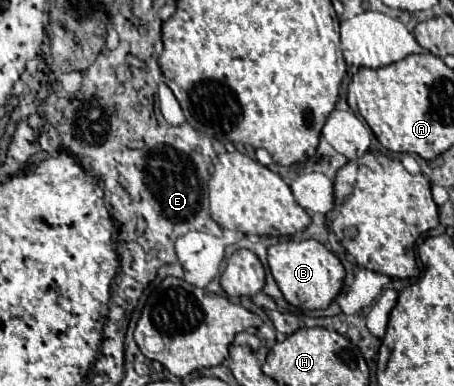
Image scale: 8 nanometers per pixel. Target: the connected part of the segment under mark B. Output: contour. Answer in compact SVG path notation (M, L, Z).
M288 240L268 248L270 272L284 294L286 302L302 310L324 310L338 296L344 282L344 268L340 260L318 240Z

